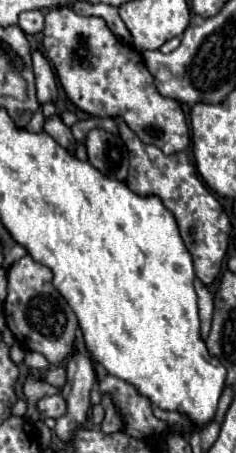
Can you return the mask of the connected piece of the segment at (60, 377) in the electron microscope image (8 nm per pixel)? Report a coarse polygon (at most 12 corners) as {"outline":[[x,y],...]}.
{"outline":[[55,367],[43,375],[47,383],[63,389],[65,367]]}

